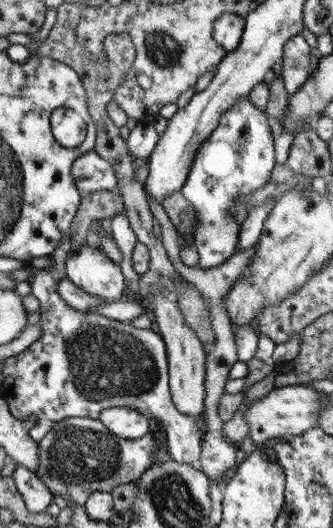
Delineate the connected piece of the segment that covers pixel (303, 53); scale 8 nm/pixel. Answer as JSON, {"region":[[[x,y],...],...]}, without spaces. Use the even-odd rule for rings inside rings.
{"region":[[[301,33],[291,36],[285,44],[283,62],[280,62],[277,69],[289,96],[301,90],[301,86],[308,80],[311,50]]]}

